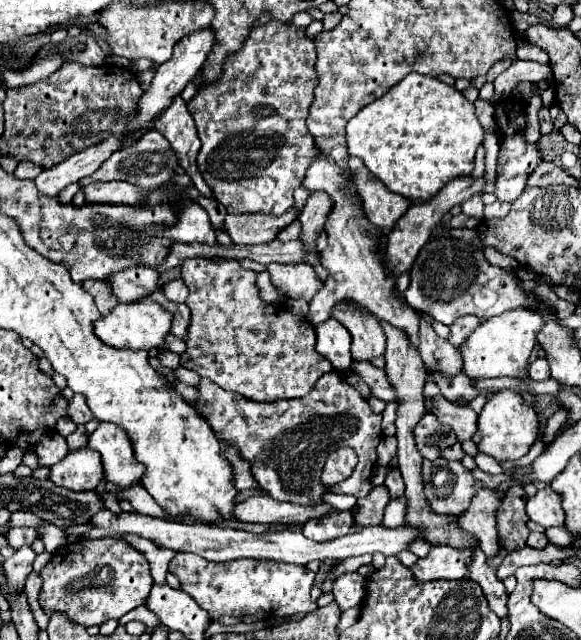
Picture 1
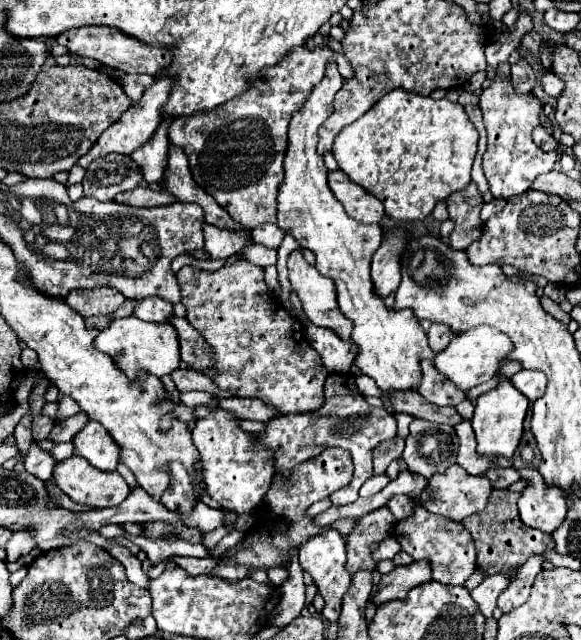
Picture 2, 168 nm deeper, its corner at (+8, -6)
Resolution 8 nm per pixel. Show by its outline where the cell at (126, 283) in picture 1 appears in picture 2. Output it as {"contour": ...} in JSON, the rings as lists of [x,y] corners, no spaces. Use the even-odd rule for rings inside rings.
{"contour":[[[144,298],[136,300],[136,310],[132,316],[148,320],[148,322],[166,322],[172,316],[172,304],[162,298]]]}

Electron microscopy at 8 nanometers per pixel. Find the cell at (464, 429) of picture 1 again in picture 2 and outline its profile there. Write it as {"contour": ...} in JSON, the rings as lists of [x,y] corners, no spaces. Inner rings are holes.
{"contour":[[[462,420],[460,426],[454,426],[454,430],[456,430],[456,436],[458,436],[458,440],[460,440],[456,462],[458,462],[468,474],[482,476],[482,474],[490,468],[492,462],[496,462],[500,468],[512,466],[512,460],[506,460],[506,458],[482,460],[482,458],[476,454],[476,438],[474,438],[474,430],[472,430],[472,426],[470,426],[470,420]]]}

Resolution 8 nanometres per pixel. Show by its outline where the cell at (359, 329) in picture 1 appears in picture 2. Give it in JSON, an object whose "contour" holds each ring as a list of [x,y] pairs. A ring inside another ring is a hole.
{"contour":[[[302,248],[294,250],[288,258],[288,274],[290,274],[290,284],[292,288],[298,292],[302,306],[306,310],[306,316],[310,318],[310,322],[314,322],[316,326],[322,328],[330,328],[334,330],[340,338],[350,340],[352,334],[352,322],[348,322],[348,318],[344,318],[344,314],[340,314],[340,308],[336,304],[336,290],[334,290],[334,282],[326,276],[322,276],[312,264],[308,264],[302,256]]]}

